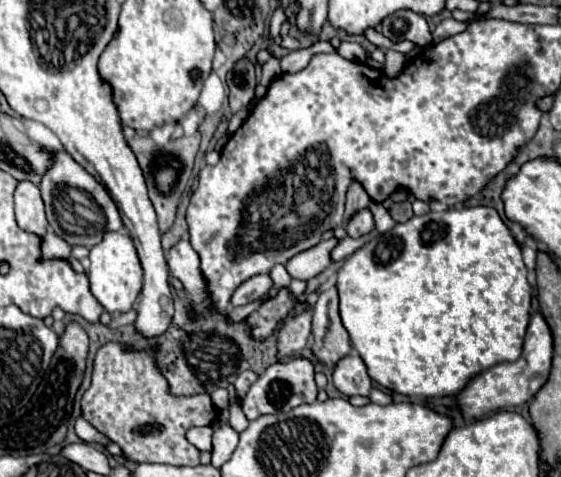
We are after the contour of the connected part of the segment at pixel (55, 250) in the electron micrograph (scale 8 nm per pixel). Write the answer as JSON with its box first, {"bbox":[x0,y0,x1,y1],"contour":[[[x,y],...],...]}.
{"bbox":[40,232,70,260],"contour":[[[50,232],[48,238],[52,238],[52,242],[44,242],[42,244],[40,260],[48,260],[48,258],[68,258],[70,256],[70,244],[66,244],[54,232]]]}

